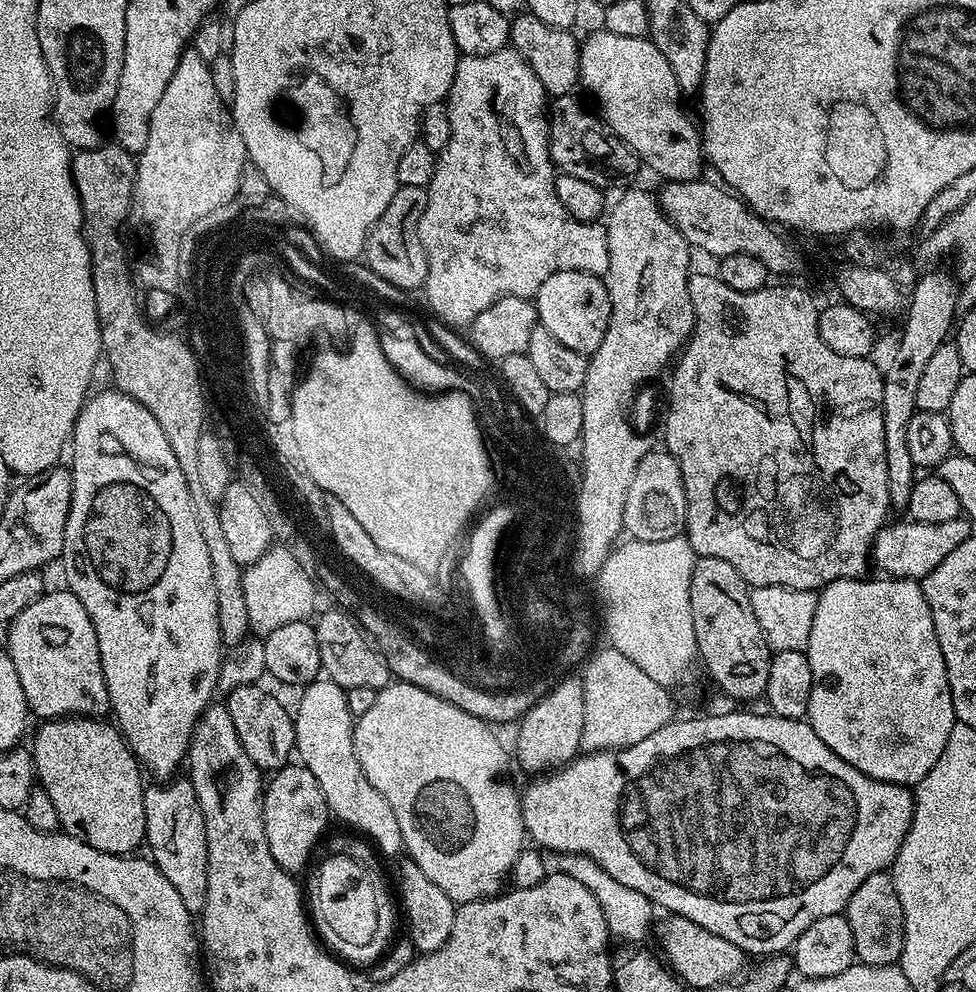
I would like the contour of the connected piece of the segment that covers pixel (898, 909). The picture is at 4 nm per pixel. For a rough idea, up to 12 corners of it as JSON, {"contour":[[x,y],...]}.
{"contour":[[887,871],[870,874],[846,915],[859,963],[895,965],[904,915]]}

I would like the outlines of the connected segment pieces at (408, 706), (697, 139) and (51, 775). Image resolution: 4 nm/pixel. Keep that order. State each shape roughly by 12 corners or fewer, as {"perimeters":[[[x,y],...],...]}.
{"perimeters":[[[390,682],[355,721],[362,777],[458,906],[526,847],[483,720]],[[597,30],[580,79],[665,181],[701,175],[702,136],[651,39]],[[45,720],[30,743],[67,835],[127,856],[146,780],[119,728]]]}

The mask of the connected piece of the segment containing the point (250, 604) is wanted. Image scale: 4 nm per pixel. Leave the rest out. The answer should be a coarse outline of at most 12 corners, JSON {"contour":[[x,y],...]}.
{"contour":[[284,547],[243,574],[248,622],[311,617],[316,584]]}

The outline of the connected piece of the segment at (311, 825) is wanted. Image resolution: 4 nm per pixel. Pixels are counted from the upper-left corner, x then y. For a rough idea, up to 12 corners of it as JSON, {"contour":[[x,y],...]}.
{"contour":[[285,765],[263,804],[274,860],[296,874],[332,815],[304,765]]}

